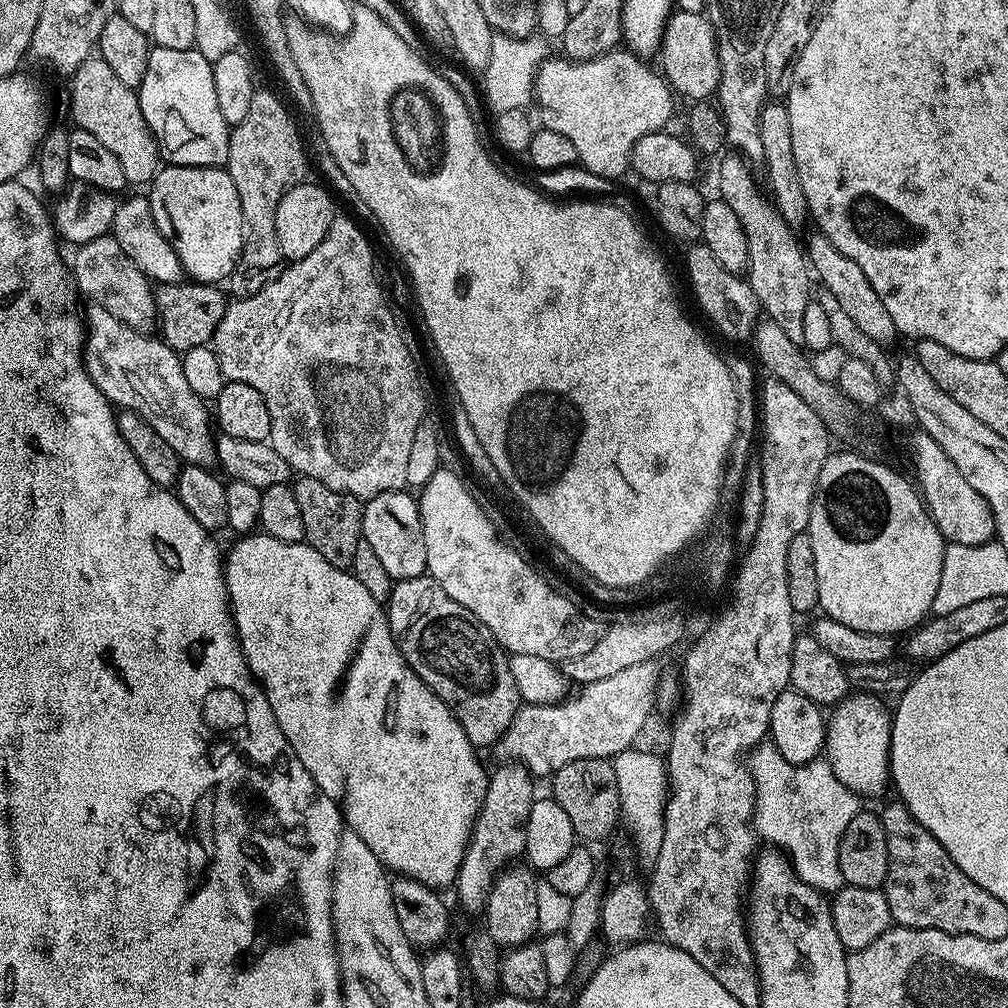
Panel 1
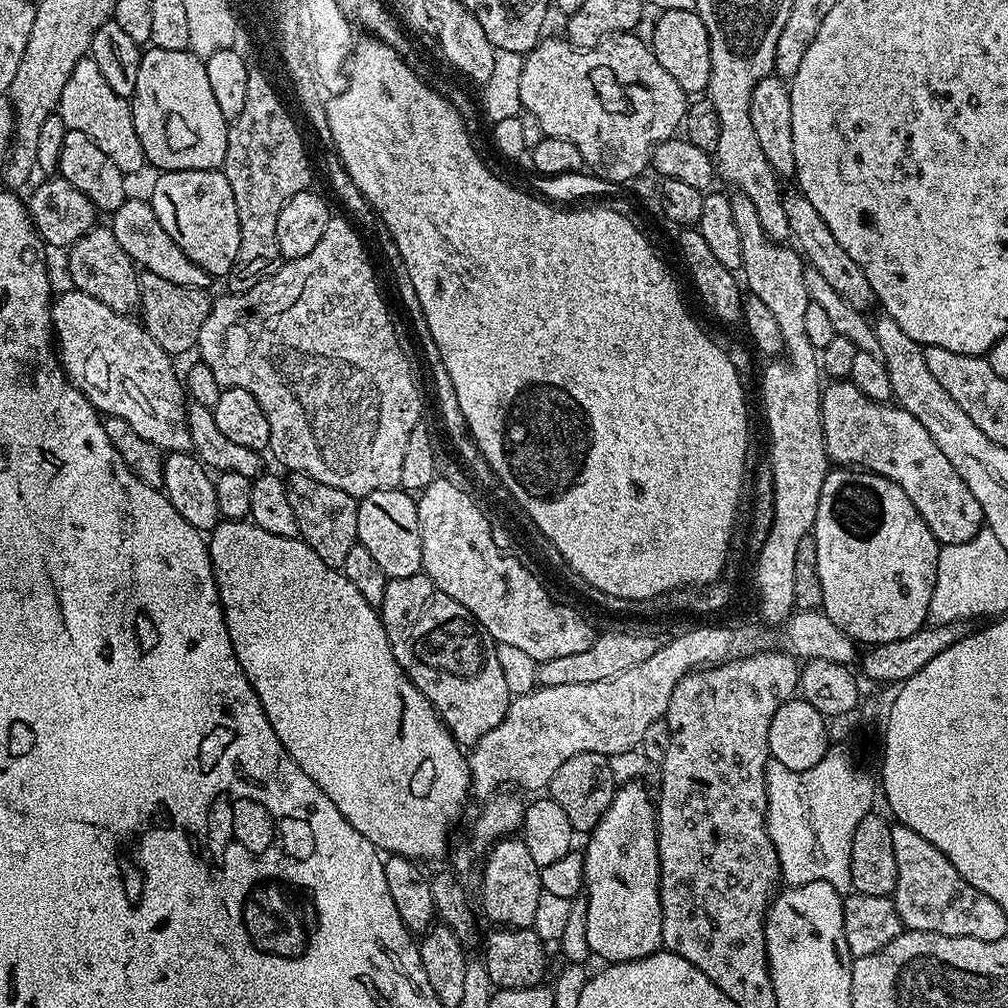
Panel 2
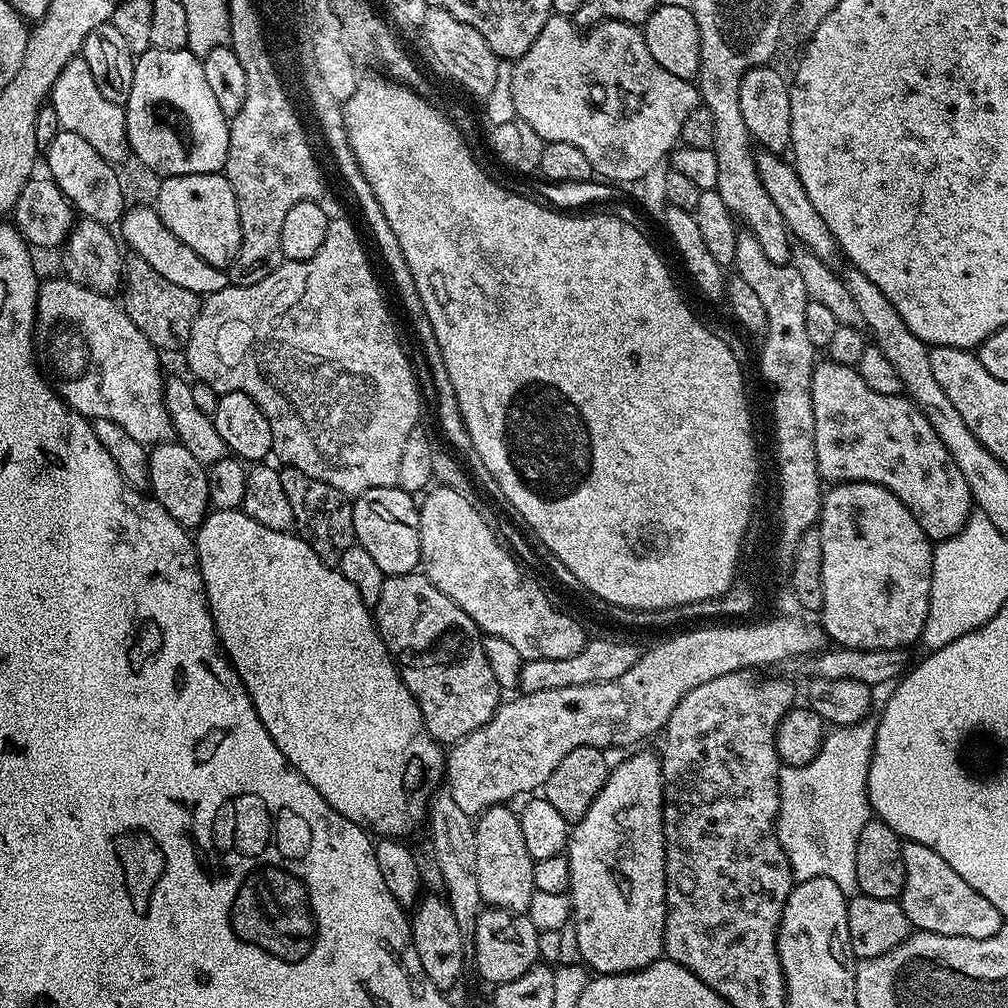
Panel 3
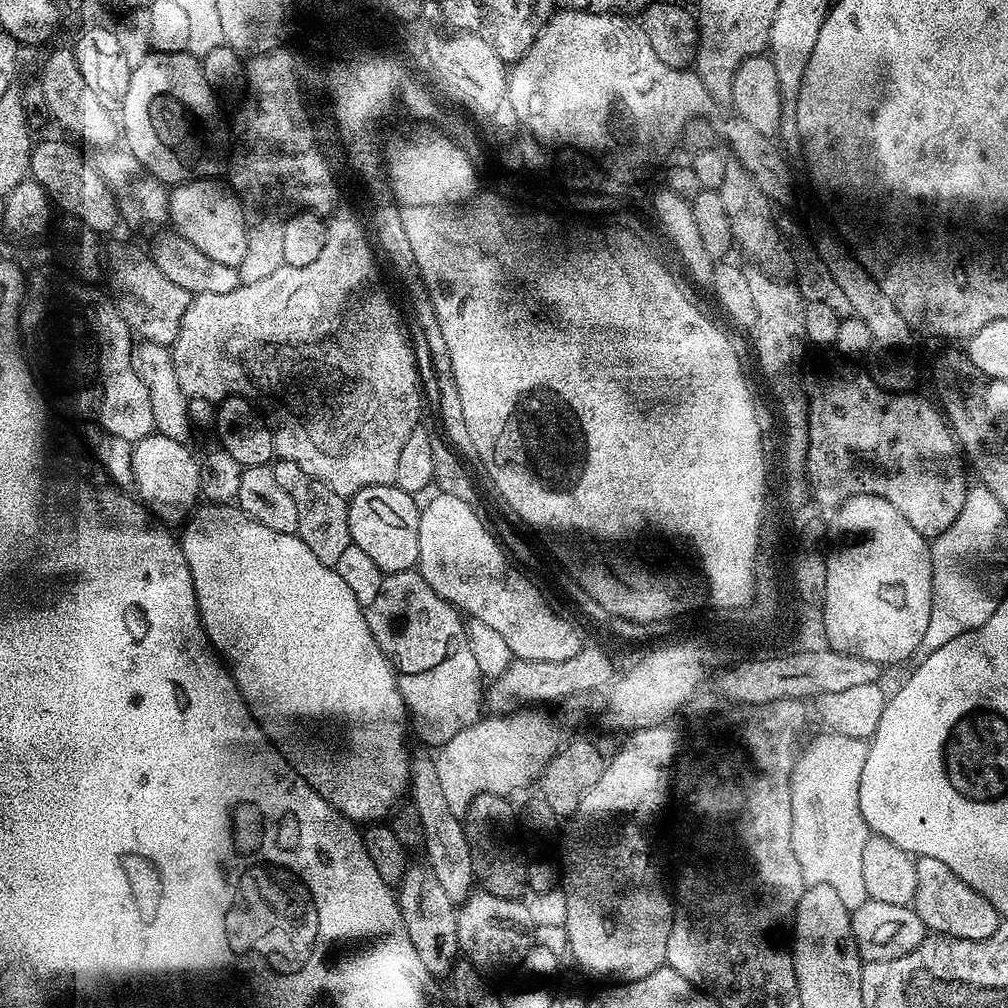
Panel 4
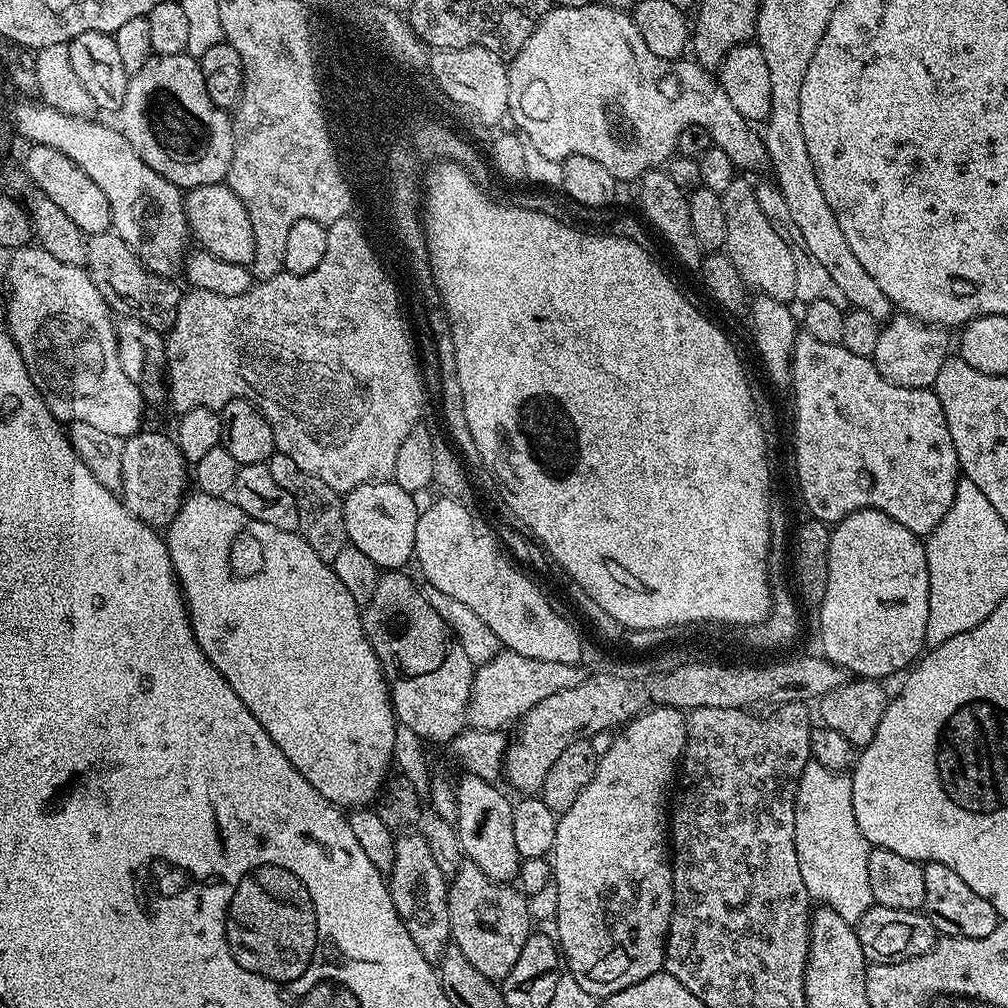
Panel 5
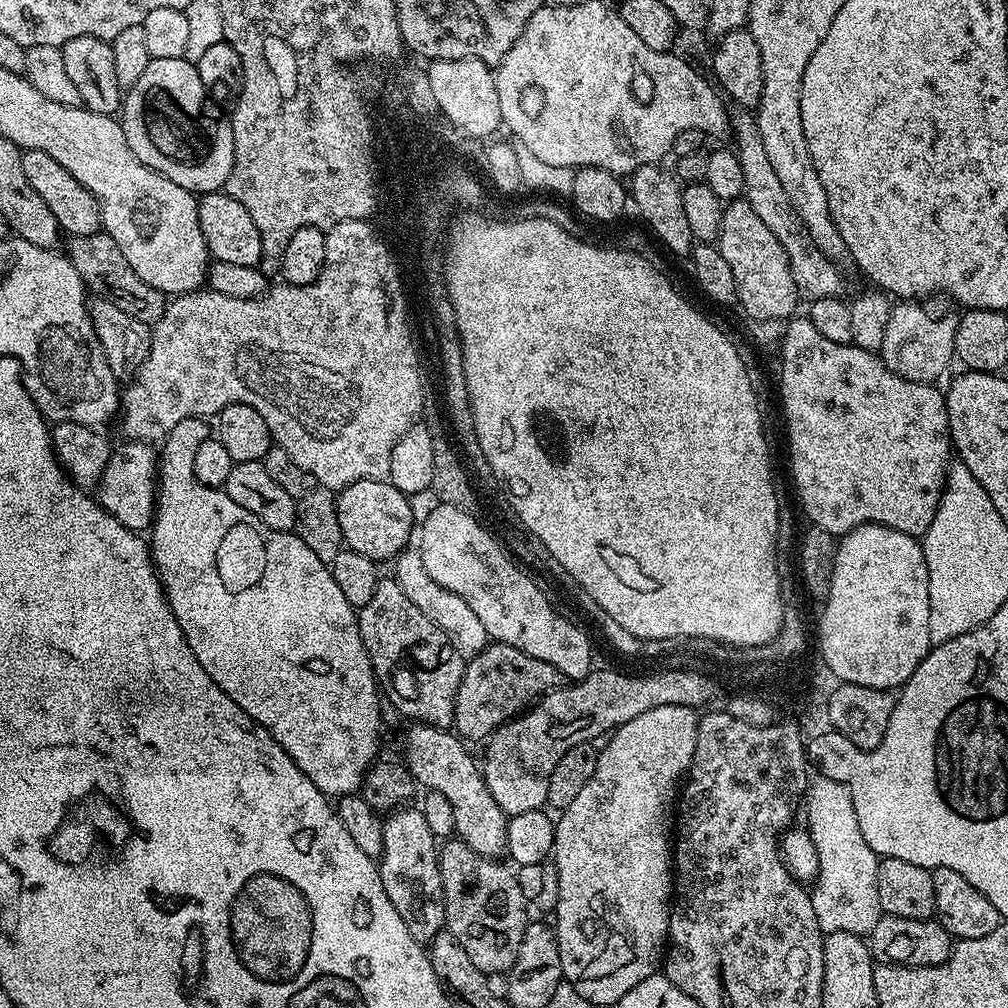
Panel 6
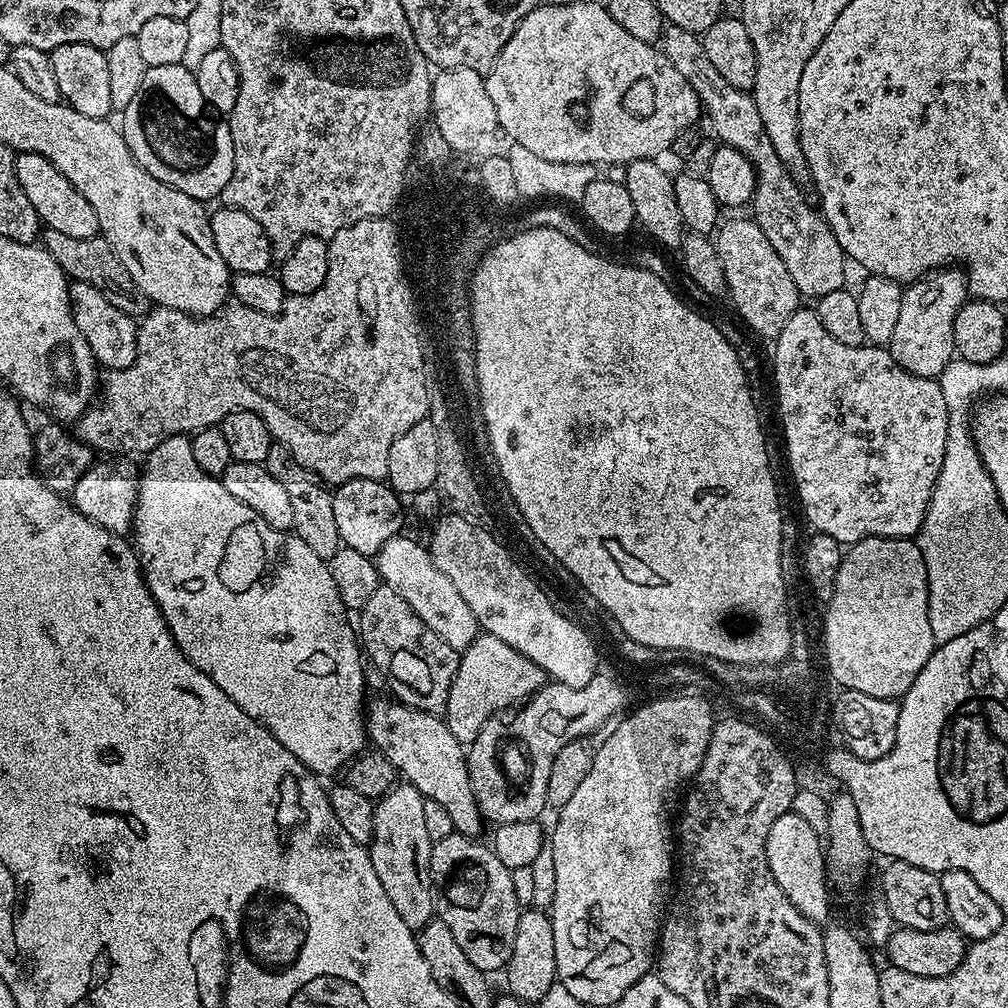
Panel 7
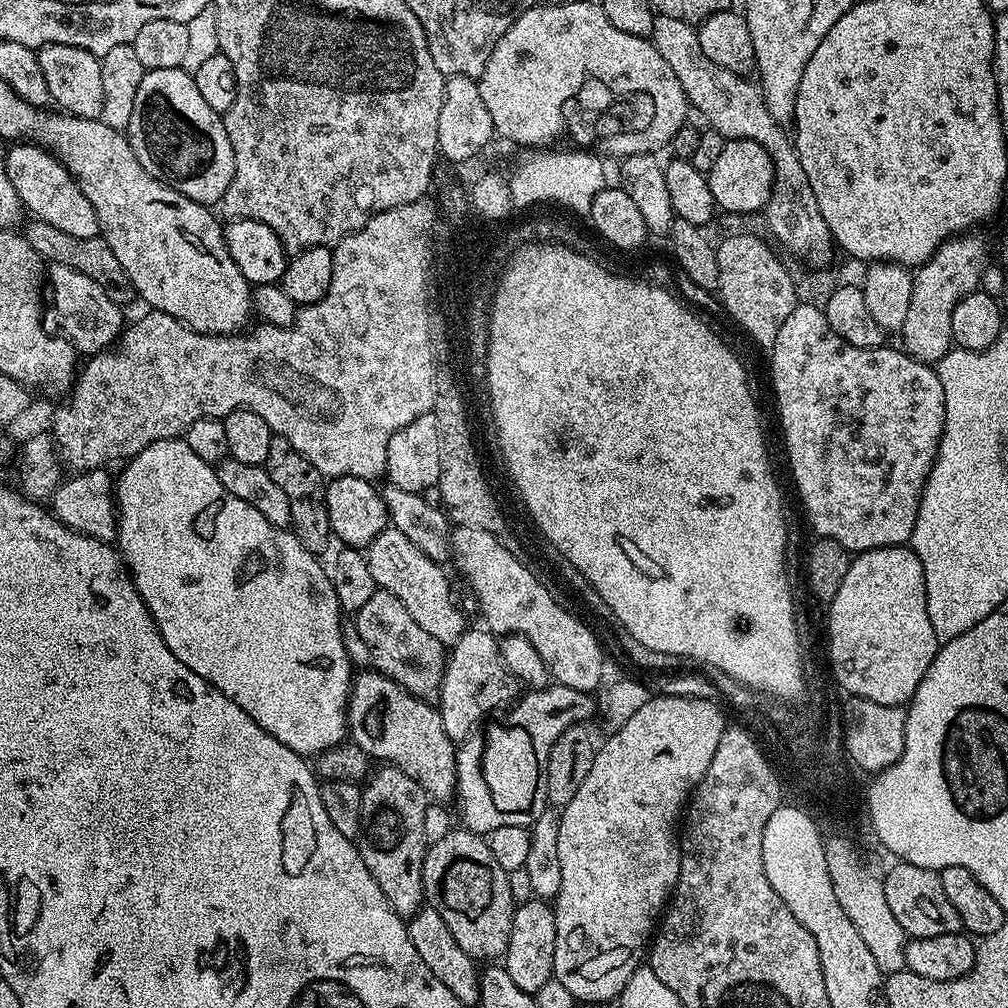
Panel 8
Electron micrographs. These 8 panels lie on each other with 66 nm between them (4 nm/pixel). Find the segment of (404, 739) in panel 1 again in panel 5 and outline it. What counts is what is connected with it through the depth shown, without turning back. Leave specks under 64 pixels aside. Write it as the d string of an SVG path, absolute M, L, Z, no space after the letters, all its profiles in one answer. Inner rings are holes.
M197 491L196 496L189 495L178 514L166 529L168 553L172 568L176 571L176 579L180 582L180 590L184 593L184 603L188 605L188 617L194 630L194 638L198 638L198 646L202 646L202 654L215 668L230 682L234 694L242 698L242 706L258 718L258 722L270 734L270 738L290 758L290 762L322 794L322 798L329 800L341 810L351 810L371 805L380 795L381 787L389 779L394 761L395 728L398 723L396 713L392 710L392 694L388 690L388 682L384 679L384 668L380 665L378 654L370 646L364 633L361 605L346 594L346 586L338 582L338 574L334 574L332 565L324 564L314 549L300 537L299 531L287 532L274 530L274 526L266 526L250 514L246 514L240 507L233 504L231 499L222 496L211 496L202 491Z

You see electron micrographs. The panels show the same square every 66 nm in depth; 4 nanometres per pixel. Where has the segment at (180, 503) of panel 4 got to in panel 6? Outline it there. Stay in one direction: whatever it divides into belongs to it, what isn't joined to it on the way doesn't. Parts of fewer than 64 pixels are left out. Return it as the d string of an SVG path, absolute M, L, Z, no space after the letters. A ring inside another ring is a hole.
M125 439L124 444L116 444L112 449L110 462L106 464L106 470L102 474L99 484L95 485L94 496L101 508L117 520L122 526L126 526L131 532L147 533L154 523L156 514L156 498L158 495L158 452L151 443L143 440Z

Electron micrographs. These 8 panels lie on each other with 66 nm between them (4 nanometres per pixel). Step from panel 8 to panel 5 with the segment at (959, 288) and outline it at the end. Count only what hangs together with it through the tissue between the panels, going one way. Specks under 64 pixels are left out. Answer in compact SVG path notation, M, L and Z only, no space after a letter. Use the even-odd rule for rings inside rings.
M896 314L881 327L880 337L870 357L876 364L878 374L894 386L907 388L932 388L938 378L938 370L950 359L949 333L935 324L924 324L912 316Z

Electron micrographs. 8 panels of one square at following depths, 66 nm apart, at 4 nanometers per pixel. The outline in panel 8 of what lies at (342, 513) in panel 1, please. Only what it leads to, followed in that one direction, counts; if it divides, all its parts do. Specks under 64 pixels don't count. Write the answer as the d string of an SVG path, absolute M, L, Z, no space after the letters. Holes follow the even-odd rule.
M273 435L263 466L270 478L274 478L274 483L281 490L286 490L286 499L290 502L290 531L302 542L302 546L306 546L306 550L323 553L328 540L333 539L324 497L326 477L314 470L314 466L310 466L310 462L306 462L306 458L302 458L302 454L298 454L298 450L286 442L286 438L277 435Z

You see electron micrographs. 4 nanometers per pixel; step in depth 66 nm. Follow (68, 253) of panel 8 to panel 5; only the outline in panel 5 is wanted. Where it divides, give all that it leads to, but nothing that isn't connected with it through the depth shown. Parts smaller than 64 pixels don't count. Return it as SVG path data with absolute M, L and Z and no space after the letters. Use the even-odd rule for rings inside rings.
M109 230L87 237L84 264L94 286L98 286L98 294L102 294L113 313L121 317L133 316L135 320L157 330L167 329L171 325L176 316L176 308L180 305L181 289L176 289L169 277L159 276L145 268L134 250L122 242L119 234Z

